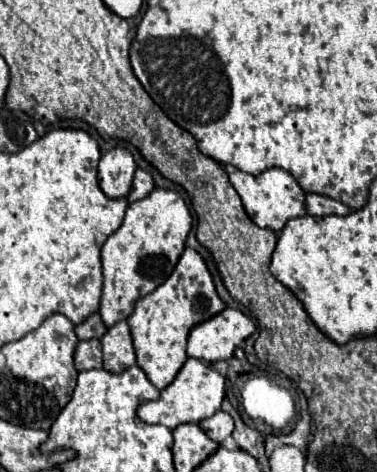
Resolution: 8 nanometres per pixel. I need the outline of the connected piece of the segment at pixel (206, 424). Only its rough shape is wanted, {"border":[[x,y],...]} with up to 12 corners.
{"border":[[218,411],[200,421],[210,439],[222,443],[234,431],[234,419]]}

